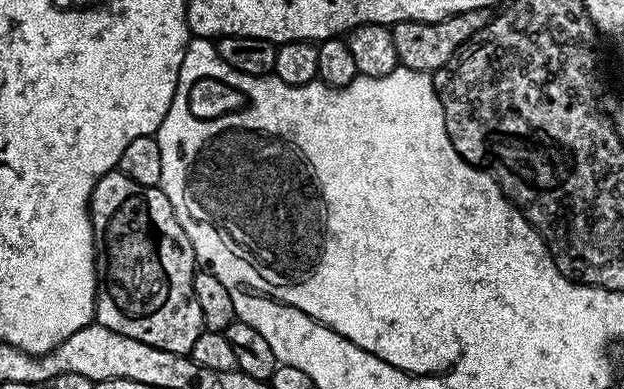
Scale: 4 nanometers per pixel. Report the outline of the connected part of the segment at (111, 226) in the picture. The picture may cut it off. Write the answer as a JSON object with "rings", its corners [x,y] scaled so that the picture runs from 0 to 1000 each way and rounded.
{"rings":[[[181,440],[155,460],[147,506],[141,517],[141,548],[147,558],[147,602],[154,609],[154,699],[159,704],[152,833],[176,841],[176,851],[189,851],[189,861],[208,861],[208,871],[228,871],[228,882],[240,882],[240,892],[253,892],[260,902],[306,910],[311,882],[317,882],[317,861],[329,853],[324,789],[317,789],[317,769],[311,769],[311,707],[317,684],[311,635],[304,635],[304,614],[298,614],[298,594],[292,594],[292,573],[285,573],[279,532],[272,532],[272,512],[266,512],[263,488],[248,476],[215,470],[215,460]]]}

